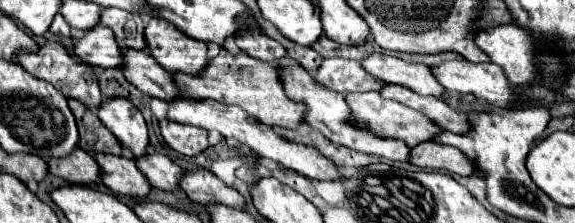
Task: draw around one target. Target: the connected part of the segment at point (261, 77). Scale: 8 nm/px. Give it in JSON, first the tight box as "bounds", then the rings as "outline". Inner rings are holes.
{"bounds":[173,50,305,128],"outline":[[[221,50],[215,58],[207,62],[203,72],[199,74],[185,74],[185,72],[175,72],[173,82],[179,88],[181,94],[189,98],[209,98],[221,104],[235,104],[243,108],[249,116],[255,116],[259,122],[267,126],[285,126],[285,128],[297,128],[303,120],[305,108],[301,104],[293,104],[279,82],[277,76],[277,62],[261,62],[255,60],[247,54],[237,54],[231,56],[227,50]]]}

